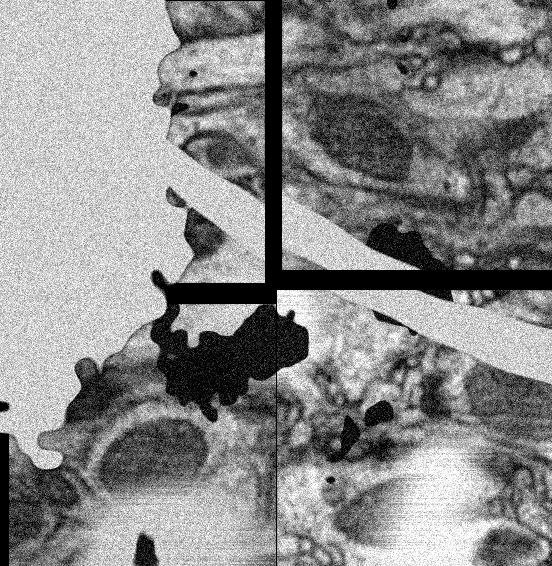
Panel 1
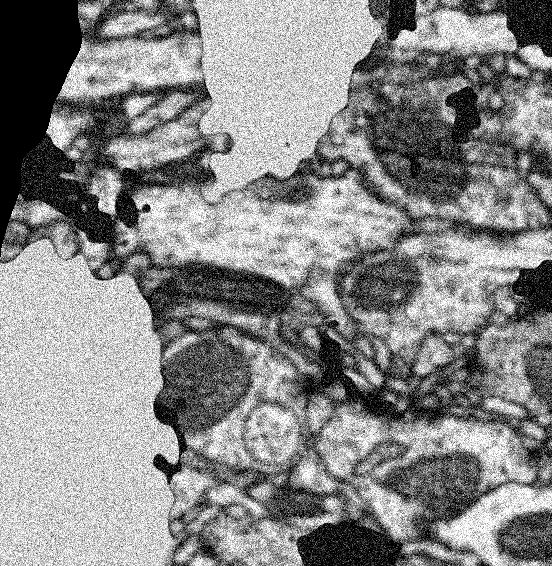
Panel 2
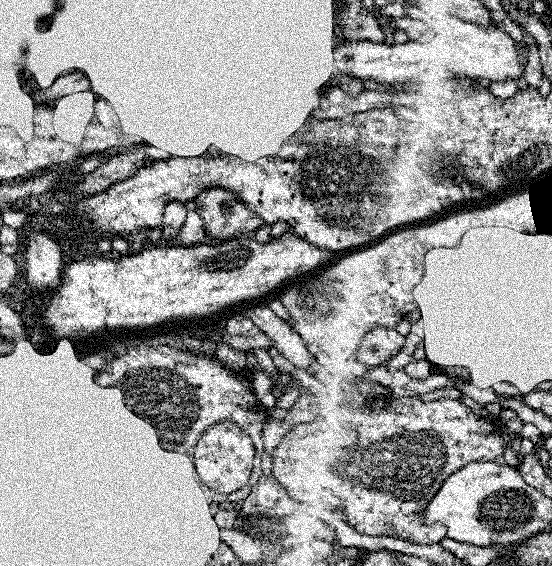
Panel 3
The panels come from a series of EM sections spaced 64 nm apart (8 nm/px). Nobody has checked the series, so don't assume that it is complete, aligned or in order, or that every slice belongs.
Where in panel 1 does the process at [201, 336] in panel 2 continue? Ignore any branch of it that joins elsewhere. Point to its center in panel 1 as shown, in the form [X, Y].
[144, 464]

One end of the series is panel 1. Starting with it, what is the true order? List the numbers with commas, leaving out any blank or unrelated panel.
1, 3, 2

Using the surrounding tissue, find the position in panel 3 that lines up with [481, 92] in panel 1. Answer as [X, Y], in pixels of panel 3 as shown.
[474, 127]

